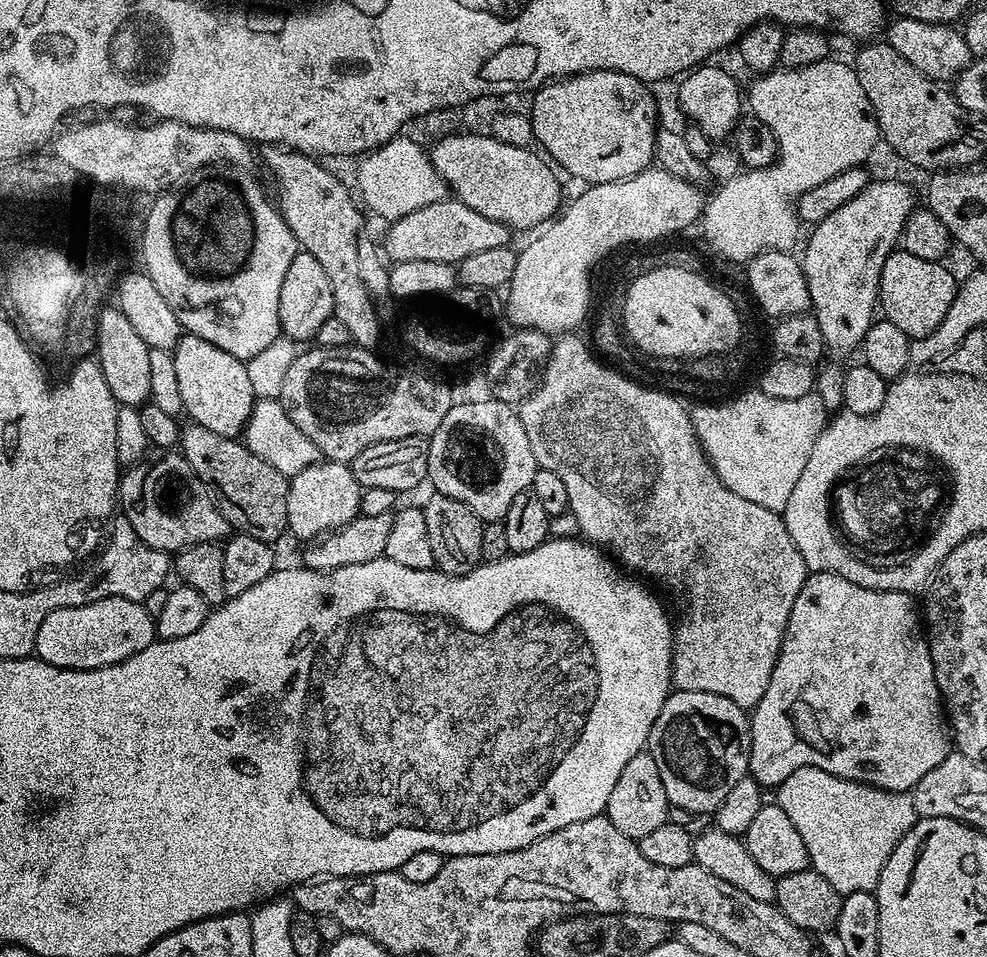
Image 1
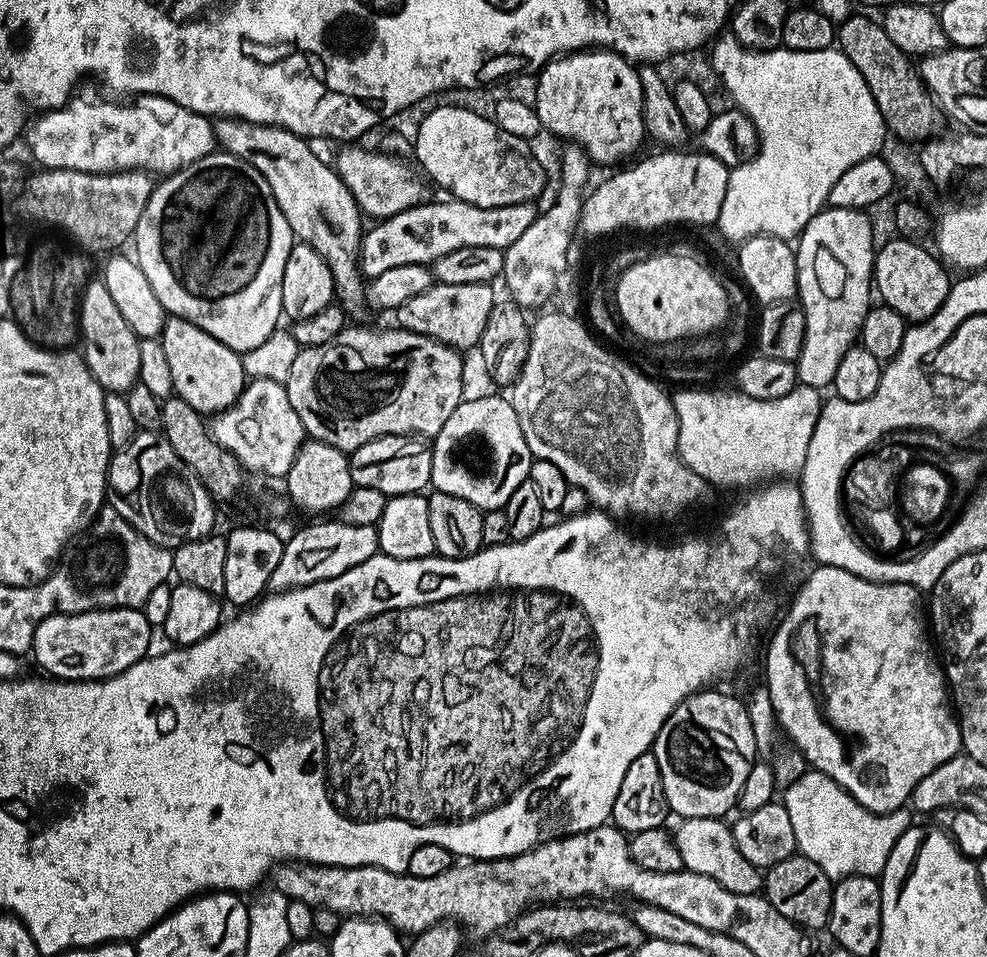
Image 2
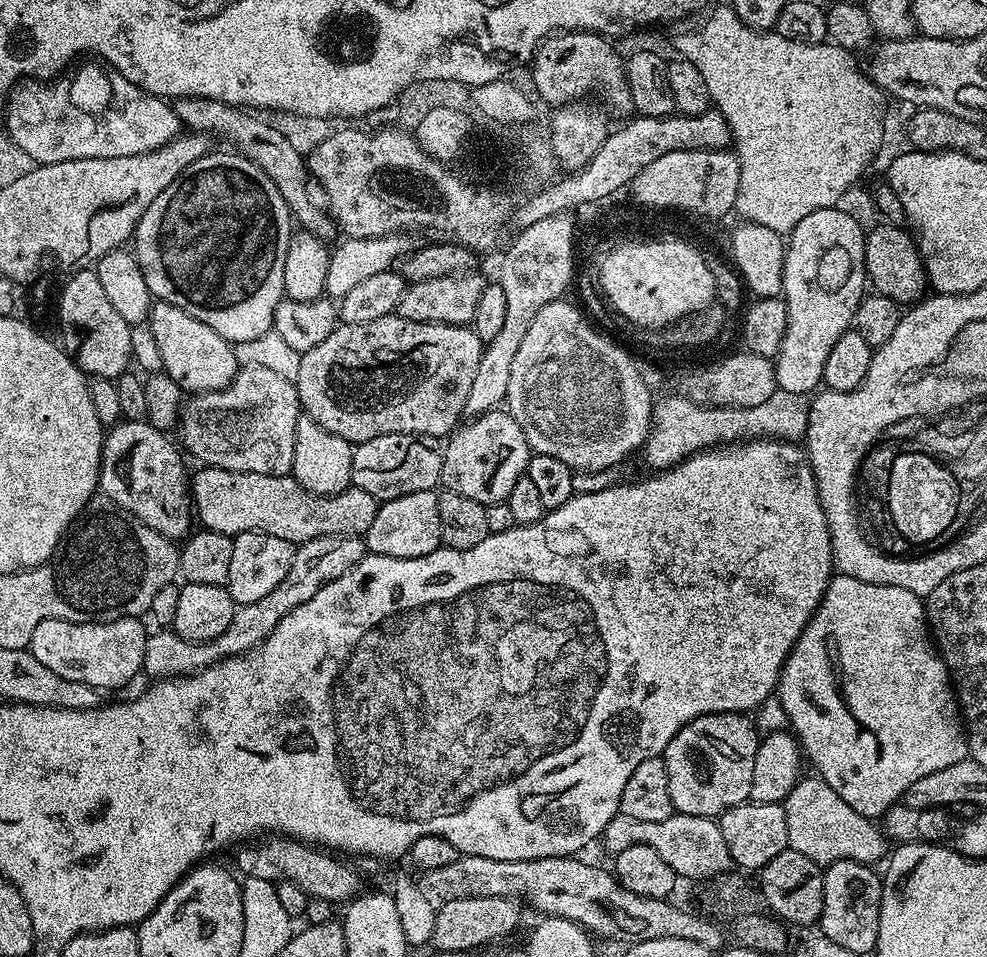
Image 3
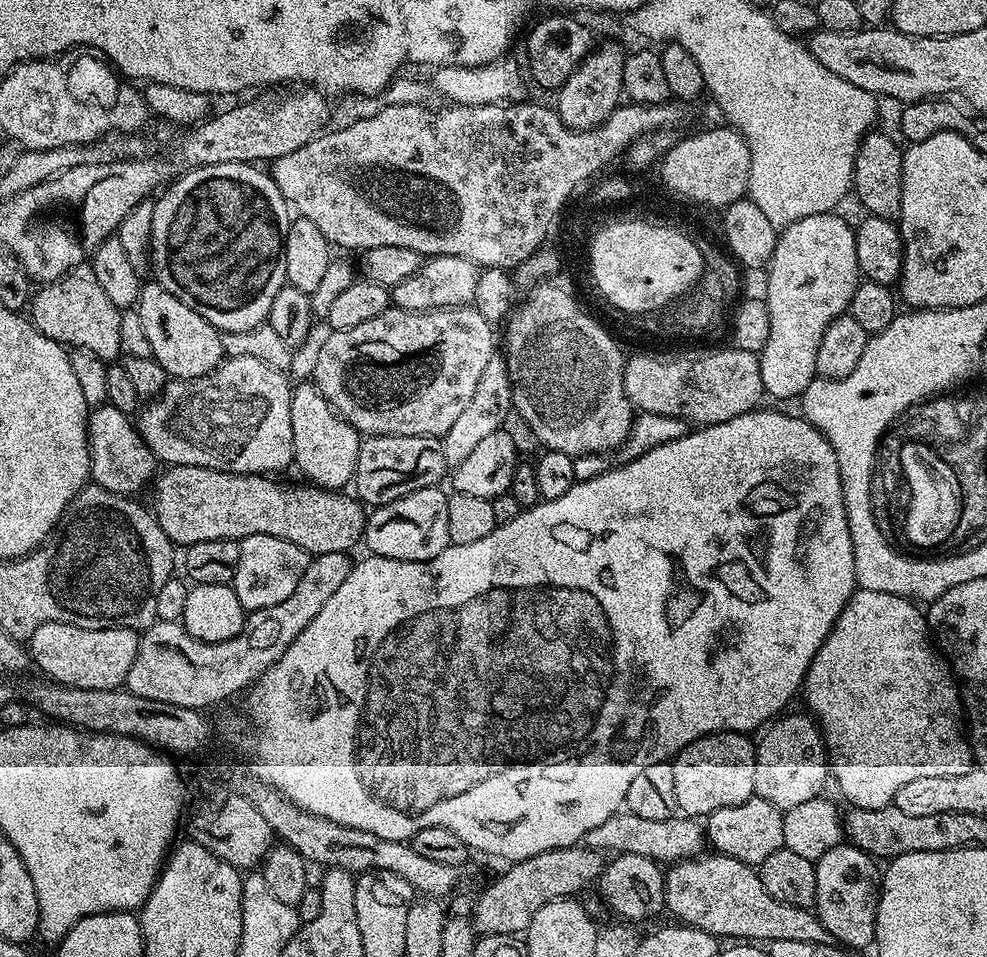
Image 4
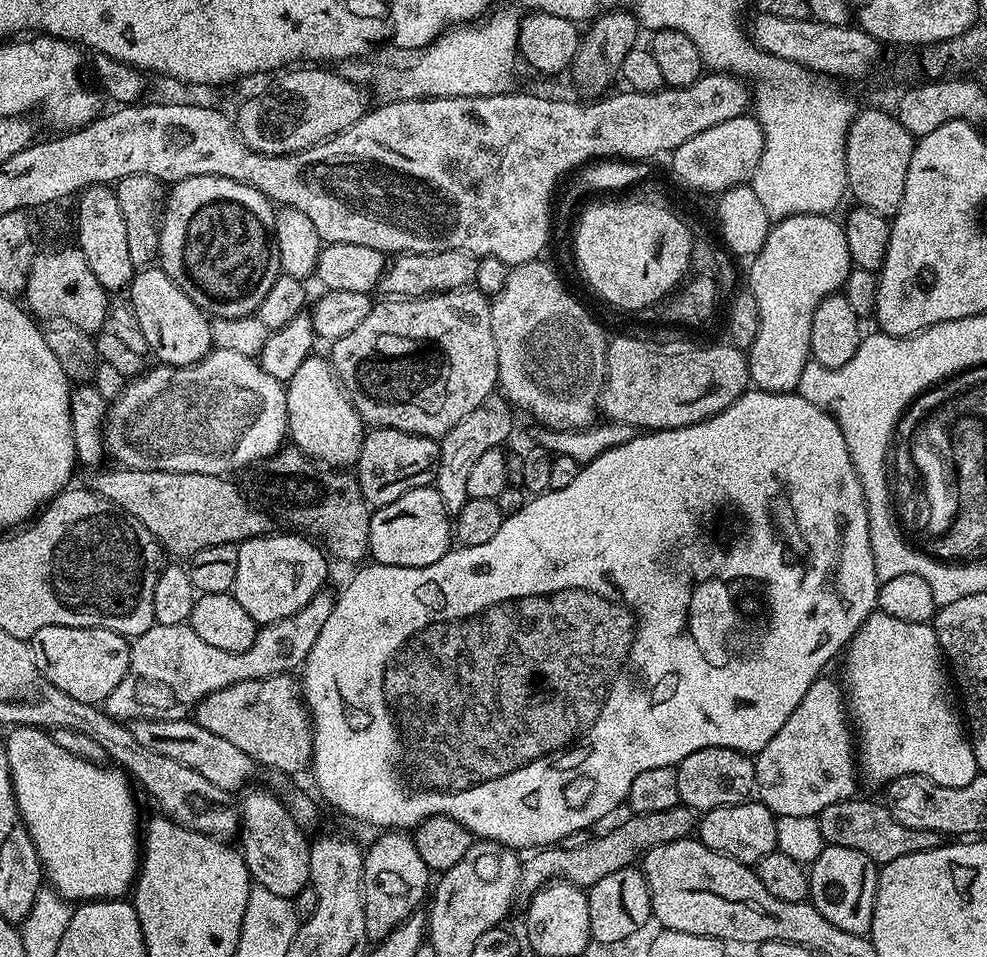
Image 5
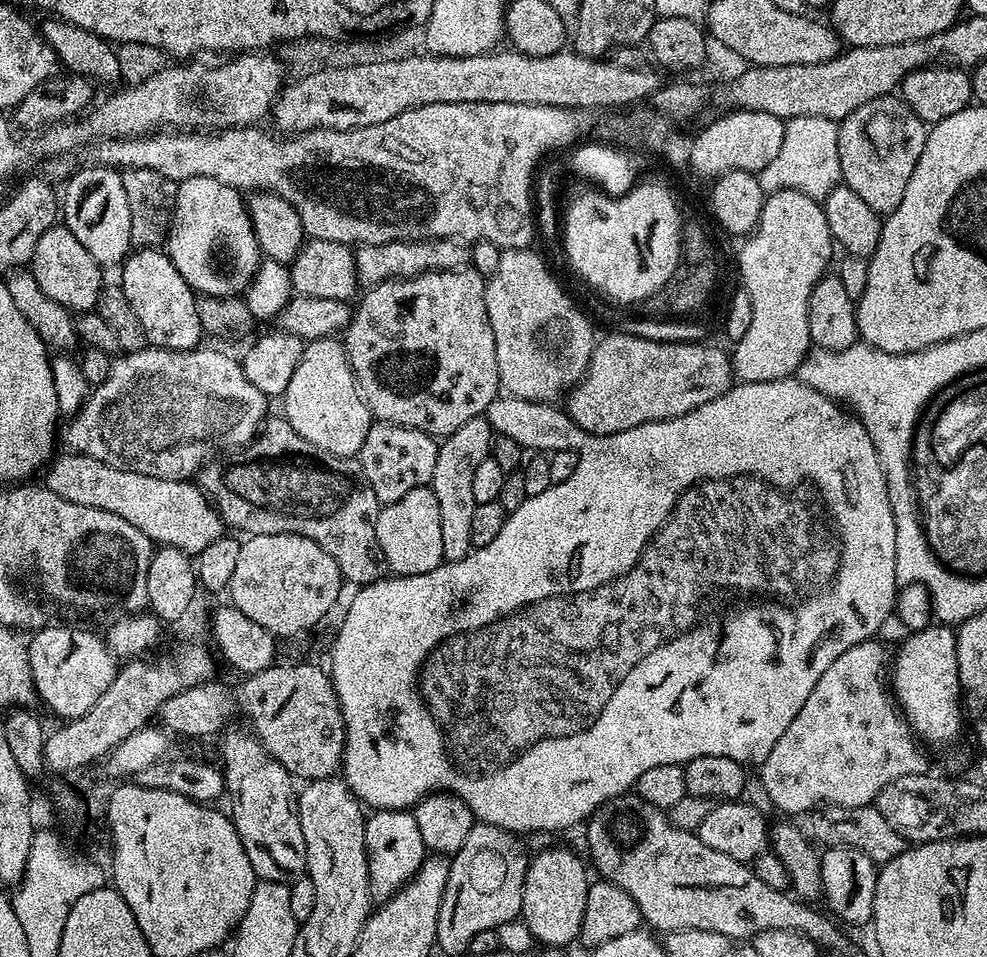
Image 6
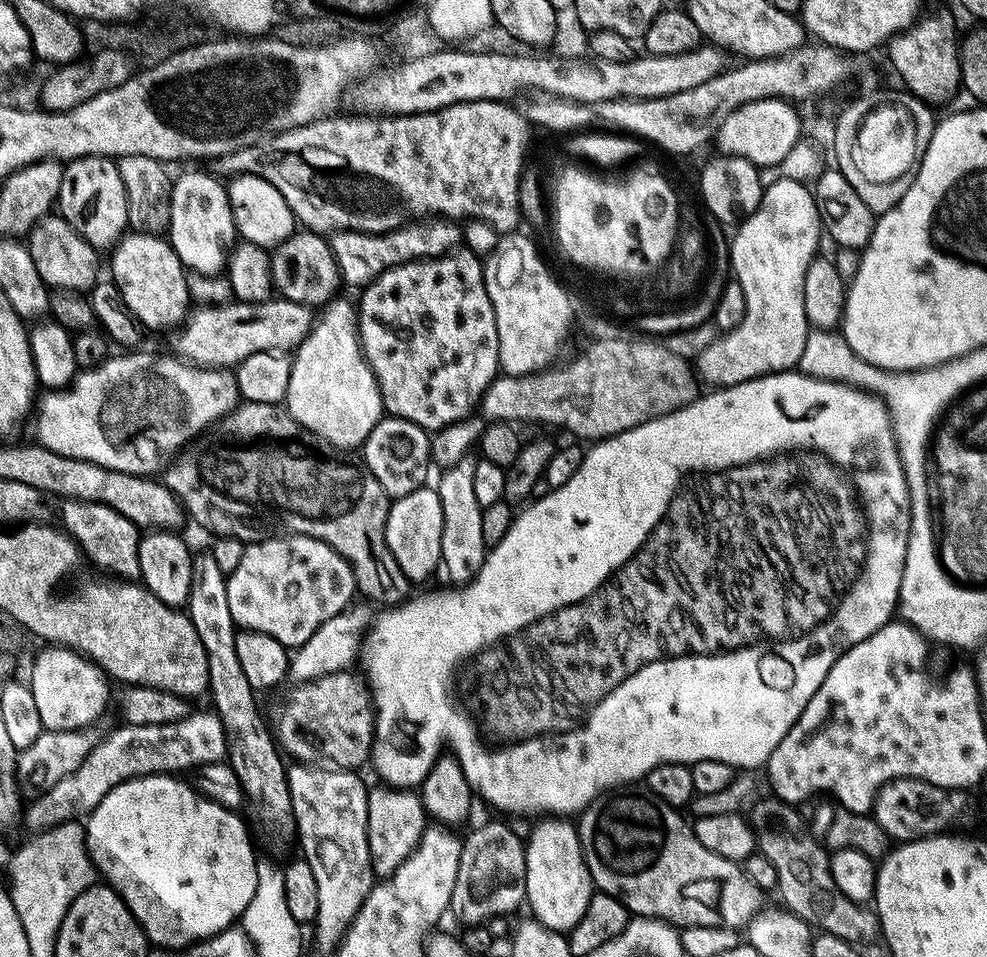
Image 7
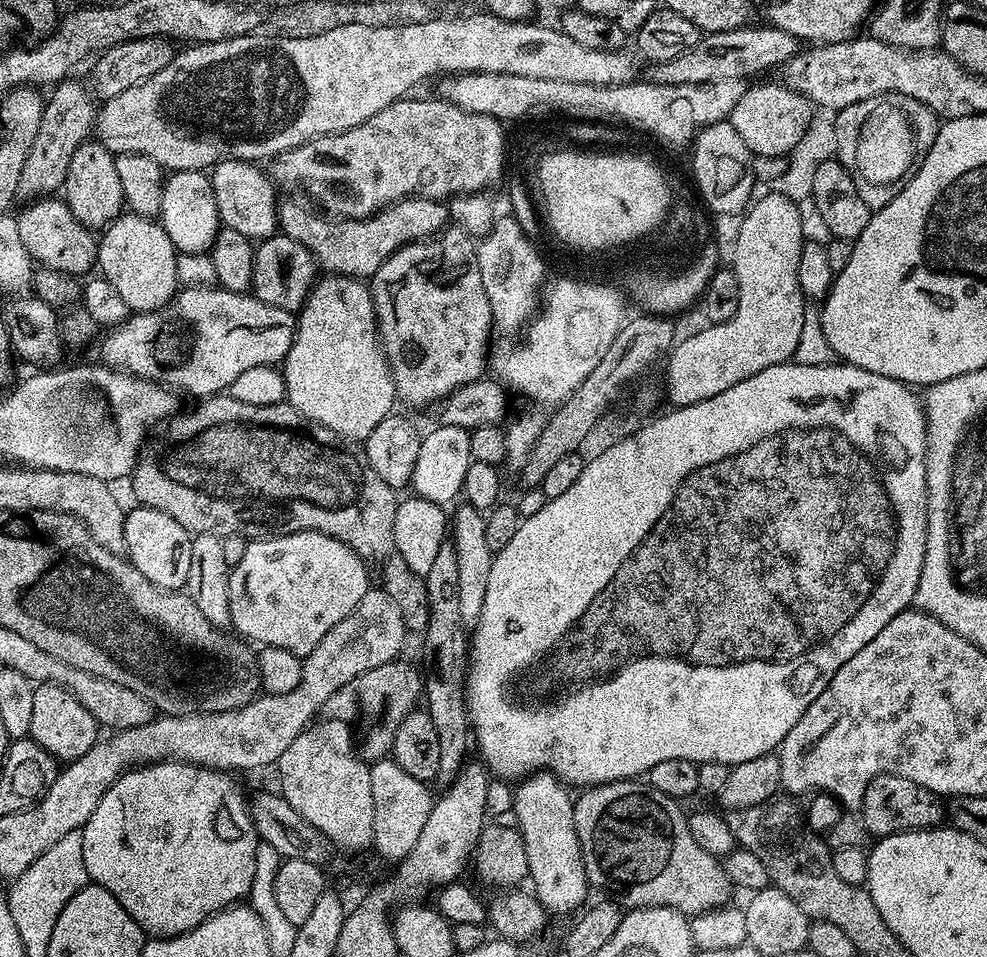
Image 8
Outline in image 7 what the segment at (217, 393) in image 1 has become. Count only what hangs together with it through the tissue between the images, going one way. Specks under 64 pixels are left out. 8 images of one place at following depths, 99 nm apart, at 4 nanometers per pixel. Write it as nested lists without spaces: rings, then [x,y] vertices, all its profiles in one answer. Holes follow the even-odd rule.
[[[129,231],[120,237],[110,256],[110,279],[118,286],[126,306],[141,326],[145,329],[172,330],[184,323],[190,311],[188,272],[163,235],[151,236],[145,232]]]

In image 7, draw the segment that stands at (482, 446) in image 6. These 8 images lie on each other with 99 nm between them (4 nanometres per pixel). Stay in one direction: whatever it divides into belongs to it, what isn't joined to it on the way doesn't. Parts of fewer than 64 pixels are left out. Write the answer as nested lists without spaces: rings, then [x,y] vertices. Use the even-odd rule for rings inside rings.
[[[462,459],[452,466],[447,466],[441,471],[441,478],[436,482],[436,489],[442,502],[442,554],[440,563],[443,571],[448,571],[448,576],[453,585],[468,584],[478,574],[486,555],[486,545],[482,538],[482,514],[483,508],[478,506],[478,498],[474,493],[474,466],[475,461]]]

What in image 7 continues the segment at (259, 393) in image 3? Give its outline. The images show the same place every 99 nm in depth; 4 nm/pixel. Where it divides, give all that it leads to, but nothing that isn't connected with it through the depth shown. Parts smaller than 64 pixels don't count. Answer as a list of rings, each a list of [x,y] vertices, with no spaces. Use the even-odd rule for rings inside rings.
[[[128,350],[124,356],[109,355],[108,359],[101,362],[97,368],[86,368],[77,371],[75,380],[66,388],[48,390],[39,397],[34,408],[34,420],[36,416],[35,439],[44,448],[54,450],[54,454],[62,454],[66,458],[94,462],[98,466],[106,466],[110,470],[118,470],[122,474],[134,474],[135,476],[155,477],[163,473],[164,469],[176,459],[178,453],[187,448],[201,432],[212,427],[216,421],[221,420],[226,413],[231,412],[241,399],[239,386],[236,385],[236,377],[231,371],[223,368],[202,368],[198,364],[190,364],[187,360],[181,360],[175,354],[159,356],[156,352],[140,352],[141,350]]]

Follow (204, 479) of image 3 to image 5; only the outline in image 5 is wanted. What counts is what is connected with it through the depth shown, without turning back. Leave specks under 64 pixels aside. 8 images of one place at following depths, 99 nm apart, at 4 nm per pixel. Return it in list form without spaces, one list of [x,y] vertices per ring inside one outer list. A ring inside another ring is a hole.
[[[111,466],[105,472],[96,472],[86,481],[87,487],[106,498],[114,506],[126,510],[150,534],[165,553],[187,558],[206,546],[219,544],[239,545],[242,540],[265,535],[269,531],[270,517],[263,508],[252,503],[239,487],[231,484],[231,479],[214,474],[190,474],[189,472],[163,472],[162,470],[134,470]]]

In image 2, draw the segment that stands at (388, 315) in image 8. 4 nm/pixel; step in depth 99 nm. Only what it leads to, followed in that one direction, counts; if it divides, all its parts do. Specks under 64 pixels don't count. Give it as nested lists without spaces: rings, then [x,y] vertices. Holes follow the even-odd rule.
[[[346,326],[326,346],[301,348],[286,382],[290,406],[302,418],[305,433],[313,440],[334,446],[346,454],[383,436],[434,438],[446,426],[450,414],[465,399],[464,360],[459,351],[434,338],[414,334],[399,326],[352,328]]]

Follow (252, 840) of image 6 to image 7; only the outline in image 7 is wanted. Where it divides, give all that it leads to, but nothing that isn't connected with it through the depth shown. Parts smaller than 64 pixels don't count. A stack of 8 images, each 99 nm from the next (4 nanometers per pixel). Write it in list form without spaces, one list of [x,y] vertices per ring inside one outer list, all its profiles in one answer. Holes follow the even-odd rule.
[[[197,551],[193,555],[192,566],[193,580],[190,582],[186,611],[190,622],[194,622],[194,630],[198,630],[198,638],[202,638],[202,646],[206,646],[208,692],[213,704],[211,707],[228,732],[226,760],[241,783],[246,808],[252,811],[251,823],[254,828],[256,823],[259,843],[261,840],[272,852],[284,852],[291,844],[293,847],[296,836],[288,768],[269,725],[268,728],[264,725],[256,710],[257,693],[250,682],[246,682],[246,674],[242,674],[242,666],[238,663],[238,650],[234,650],[238,629],[230,614],[228,578],[222,570],[218,570],[218,562],[214,562],[211,551]]]

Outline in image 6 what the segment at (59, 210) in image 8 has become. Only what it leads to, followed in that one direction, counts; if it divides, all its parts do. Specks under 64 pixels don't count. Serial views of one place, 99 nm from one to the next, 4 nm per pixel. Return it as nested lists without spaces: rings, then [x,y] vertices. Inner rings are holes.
[[[53,226],[42,234],[34,248],[30,271],[42,294],[54,298],[54,302],[61,304],[69,312],[79,314],[95,309],[102,287],[102,269],[98,262],[94,262],[94,258],[90,258],[86,246],[82,246],[82,242],[78,242],[78,238],[74,238],[68,228]]]

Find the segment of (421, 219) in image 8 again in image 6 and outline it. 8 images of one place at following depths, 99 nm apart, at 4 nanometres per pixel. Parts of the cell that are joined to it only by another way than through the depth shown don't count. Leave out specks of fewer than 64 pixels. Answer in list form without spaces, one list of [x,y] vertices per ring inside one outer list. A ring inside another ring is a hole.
[[[456,238],[395,240],[385,244],[361,244],[355,249],[356,282],[367,290],[387,280],[405,280],[427,272],[455,272],[471,265],[472,244]]]

